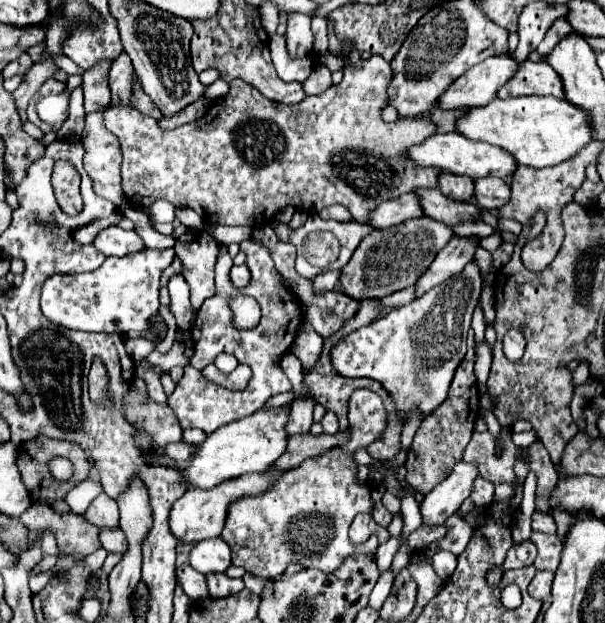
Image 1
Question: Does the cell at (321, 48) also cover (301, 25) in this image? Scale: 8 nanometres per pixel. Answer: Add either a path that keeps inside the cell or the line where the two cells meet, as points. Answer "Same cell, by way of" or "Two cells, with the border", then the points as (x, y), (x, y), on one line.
Two cells, with the border (311, 17), (311, 29), (314, 33), (315, 38), (313, 47), (314, 53)

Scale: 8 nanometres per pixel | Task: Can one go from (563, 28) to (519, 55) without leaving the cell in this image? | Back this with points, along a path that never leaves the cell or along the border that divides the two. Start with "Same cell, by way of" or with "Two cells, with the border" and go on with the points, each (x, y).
Two cells, with the border (537, 50), (551, 25), (554, 25), (556, 20), (565, 18)

